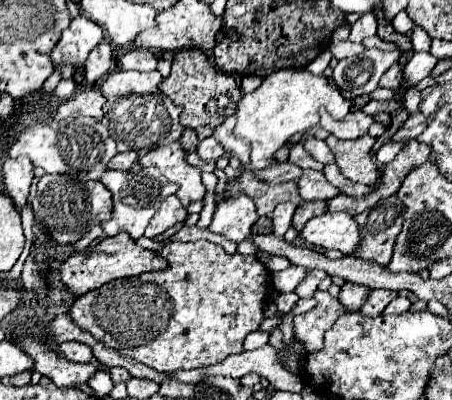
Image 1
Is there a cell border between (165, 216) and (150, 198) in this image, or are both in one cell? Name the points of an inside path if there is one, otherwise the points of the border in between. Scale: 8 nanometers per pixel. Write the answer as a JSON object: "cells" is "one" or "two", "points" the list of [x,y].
{"cells":"two","points":[[144,236],[146,227],[148,227],[150,219],[154,217],[156,211],[158,211],[158,209],[160,208],[161,202],[166,197],[176,194]]}

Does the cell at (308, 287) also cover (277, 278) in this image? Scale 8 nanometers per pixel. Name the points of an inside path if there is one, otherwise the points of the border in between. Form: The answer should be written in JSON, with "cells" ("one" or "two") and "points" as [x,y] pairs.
{"cells":"two","points":[[295,292],[296,287],[298,287],[298,285],[307,277],[307,274],[309,274],[309,270]]}

